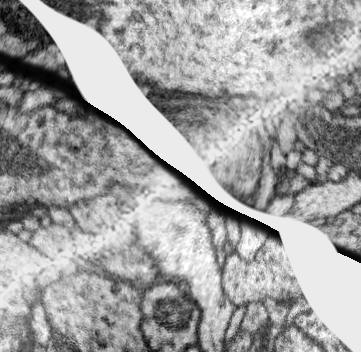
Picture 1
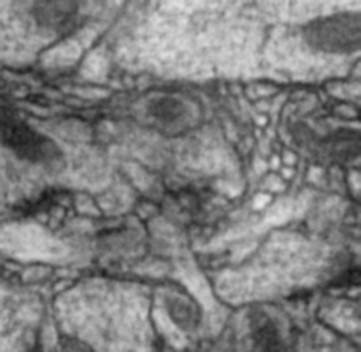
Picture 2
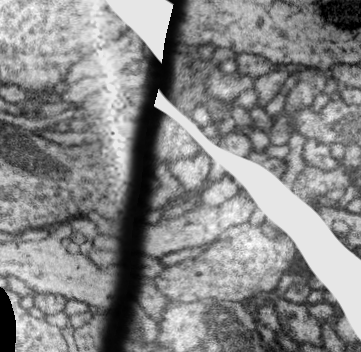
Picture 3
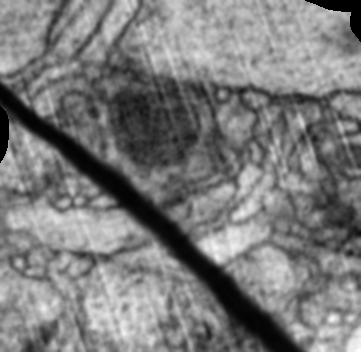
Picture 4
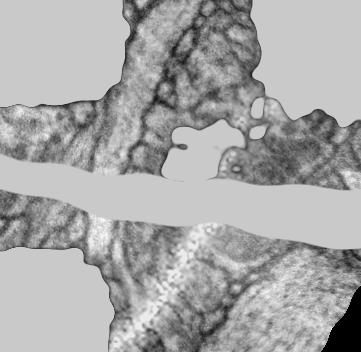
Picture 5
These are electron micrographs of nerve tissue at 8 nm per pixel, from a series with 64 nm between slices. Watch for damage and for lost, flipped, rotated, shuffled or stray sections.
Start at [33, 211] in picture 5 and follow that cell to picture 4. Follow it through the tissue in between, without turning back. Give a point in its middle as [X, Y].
[266, 283]

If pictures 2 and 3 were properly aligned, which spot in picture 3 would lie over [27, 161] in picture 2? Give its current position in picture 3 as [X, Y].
[50, 189]

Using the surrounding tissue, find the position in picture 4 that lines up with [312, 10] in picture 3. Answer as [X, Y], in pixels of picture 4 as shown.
[311, 38]

